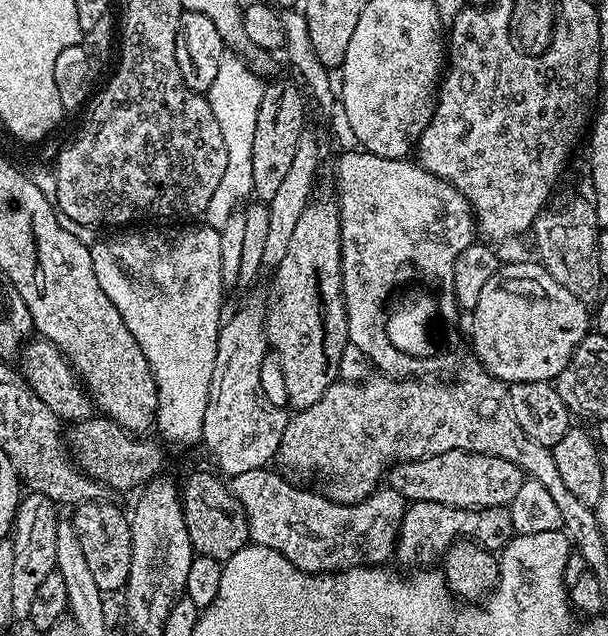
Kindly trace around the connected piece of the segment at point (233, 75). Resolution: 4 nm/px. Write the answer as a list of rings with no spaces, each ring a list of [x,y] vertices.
[[[224,56],[220,68],[216,68],[216,80],[208,92],[210,107],[220,124],[220,133],[224,136],[224,149],[228,151],[228,165],[224,167],[224,176],[208,200],[204,215],[205,225],[214,230],[222,230],[228,224],[228,216],[239,209],[242,195],[253,191],[252,184],[252,136],[256,136],[256,112],[260,112],[260,100],[264,82],[250,68],[250,63],[241,56]]]

